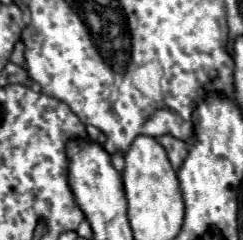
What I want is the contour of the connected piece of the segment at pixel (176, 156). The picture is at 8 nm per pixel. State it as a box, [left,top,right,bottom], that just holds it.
[157,135,187,169]

